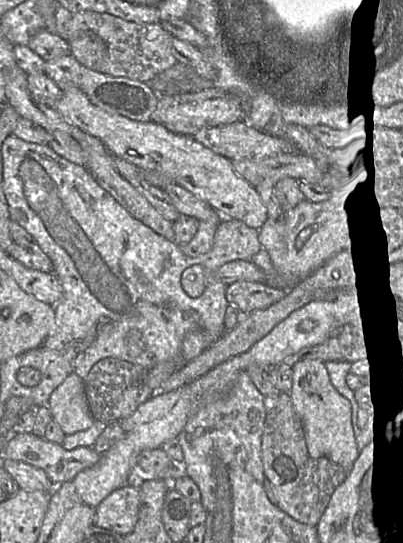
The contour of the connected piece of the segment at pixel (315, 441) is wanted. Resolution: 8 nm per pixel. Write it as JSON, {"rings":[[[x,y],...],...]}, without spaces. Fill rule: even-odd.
{"rings":[[[302,359],[292,369],[293,381],[289,394],[304,427],[309,455],[313,458],[324,456],[341,465],[352,465],[360,450],[354,434],[349,400],[333,385],[323,361]]]}

